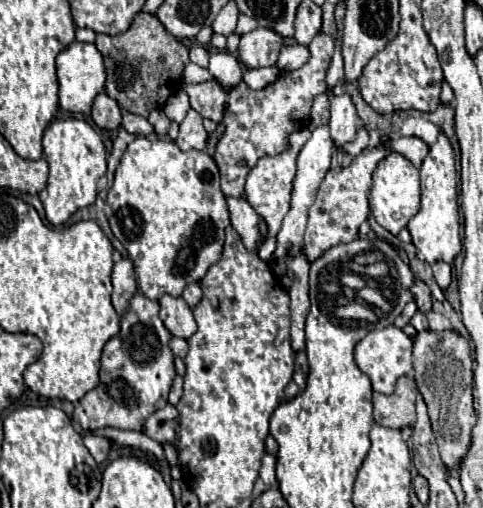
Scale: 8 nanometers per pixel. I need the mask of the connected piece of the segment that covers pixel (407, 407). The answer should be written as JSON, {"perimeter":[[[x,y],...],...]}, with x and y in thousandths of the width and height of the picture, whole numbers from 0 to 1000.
{"perimeter":[[[832,740],[820,752],[820,768],[807,780],[774,772],[774,831],[820,846],[853,839],[861,831],[861,776],[861,752],[845,740]]]}

